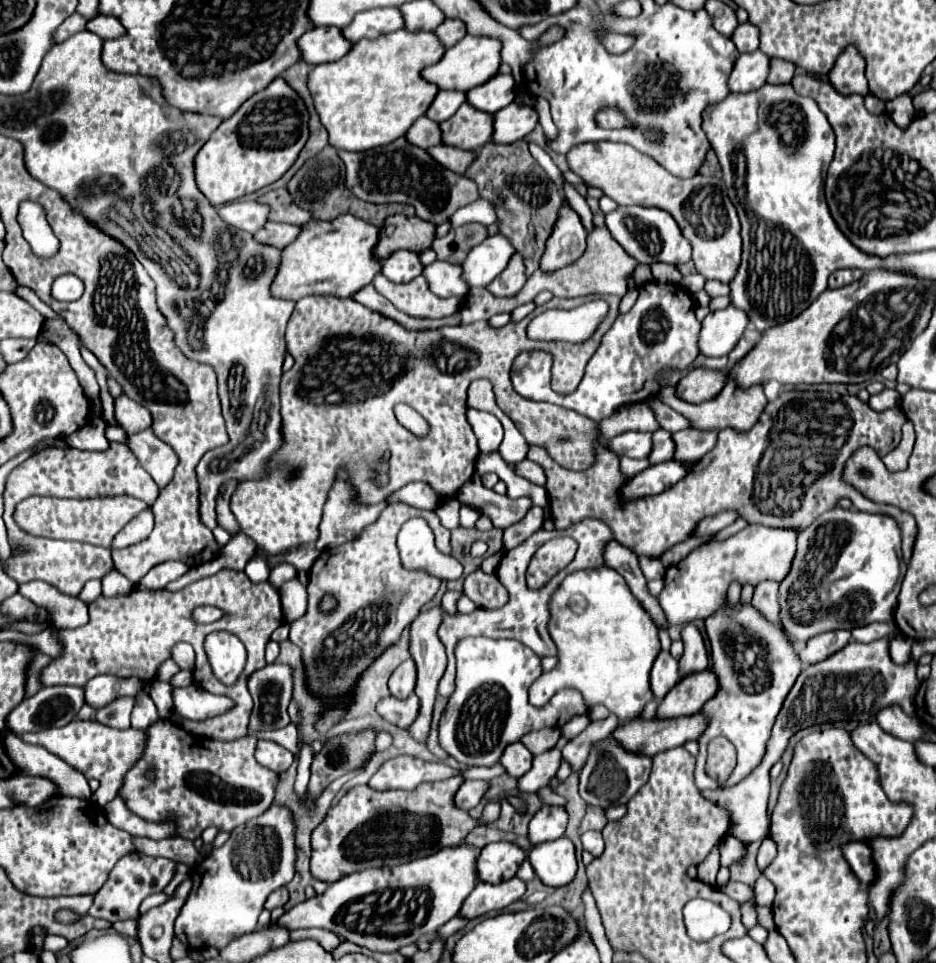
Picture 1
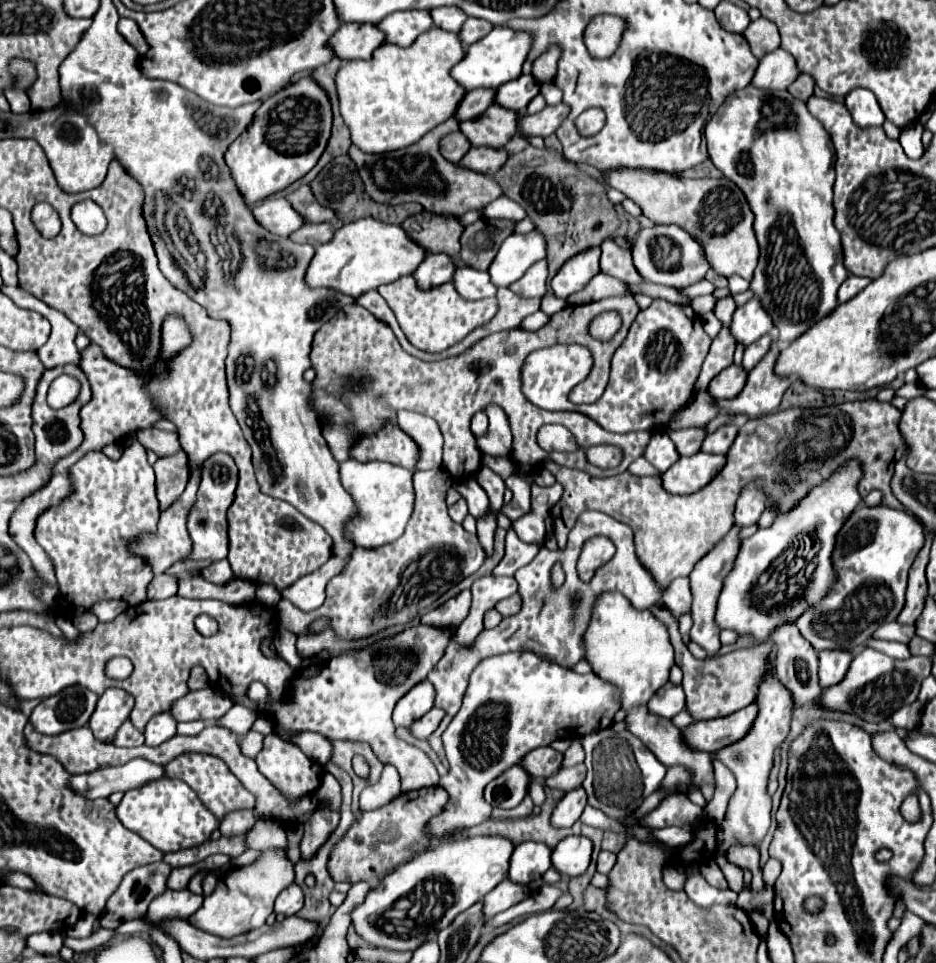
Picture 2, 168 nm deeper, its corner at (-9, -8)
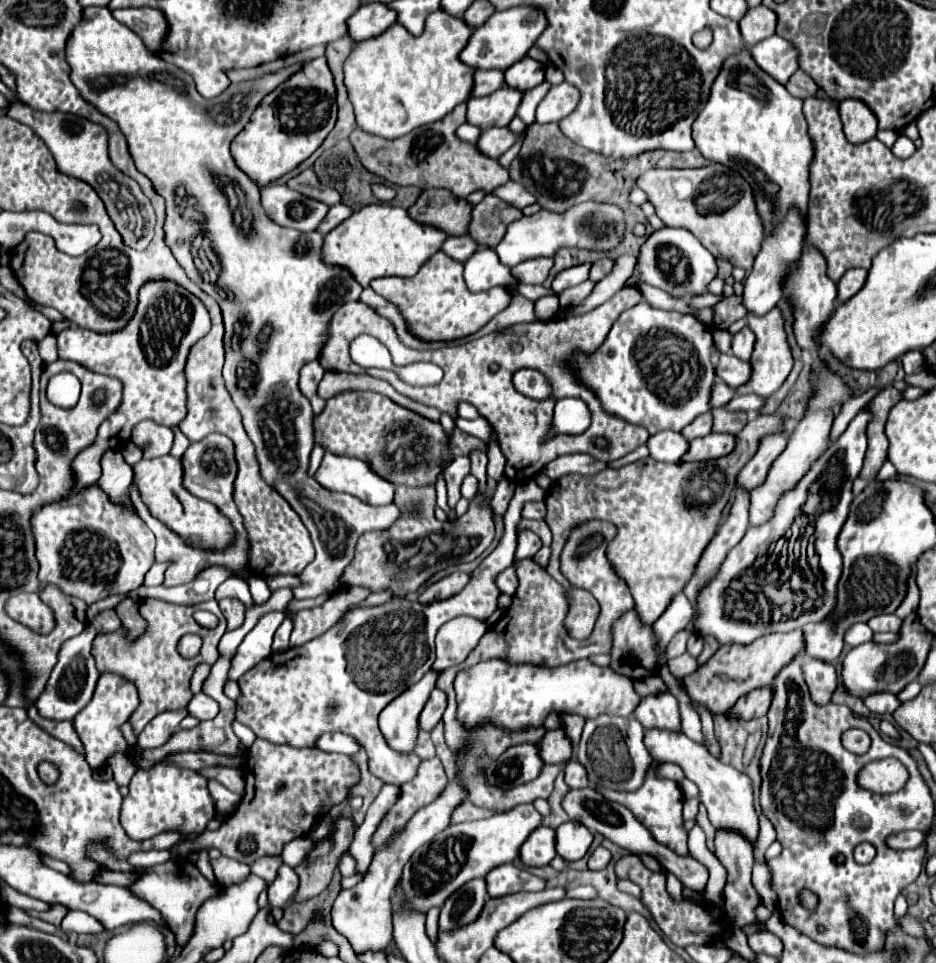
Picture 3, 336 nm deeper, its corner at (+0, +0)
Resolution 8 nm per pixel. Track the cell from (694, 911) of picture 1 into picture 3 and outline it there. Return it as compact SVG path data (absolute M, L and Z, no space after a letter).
M658 761L652 763L650 771L646 773L646 779L642 783L640 789L632 791L632 793L626 793L626 791L614 791L614 789L606 789L602 785L596 785L594 789L612 799L612 801L618 801L622 803L624 807L628 807L634 817L652 833L652 837L658 841L658 843L664 843L668 849L676 851L678 855L686 855L688 853L688 847L686 847L686 839L688 839L688 833L682 825L682 801L684 801L684 795L682 795L682 789L676 781L670 781L670 779L662 779L662 777L656 777L656 771L658 771Z

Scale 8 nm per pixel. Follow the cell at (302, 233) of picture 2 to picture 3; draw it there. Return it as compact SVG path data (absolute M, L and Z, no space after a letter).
M344 203L334 205L334 207L330 209L330 213L326 215L326 221L322 221L322 227L318 227L318 231L320 231L322 235L330 233L330 231L332 231L334 227L338 227L344 219L348 219L352 213L354 213L354 209L348 207L348 205L344 205Z

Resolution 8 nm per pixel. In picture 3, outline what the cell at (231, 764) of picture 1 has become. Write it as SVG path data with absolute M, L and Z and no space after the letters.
M210 769L210 773L202 773L208 779L220 781L224 787L228 787L232 793L242 795L244 793L244 773L236 769Z

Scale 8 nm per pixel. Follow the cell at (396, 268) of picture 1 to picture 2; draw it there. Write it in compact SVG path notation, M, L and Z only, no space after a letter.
M437 253L437 255L427 255L419 263L419 267L413 271L413 279L419 289L431 289L445 281L451 281L453 271L455 271L453 259L449 255Z

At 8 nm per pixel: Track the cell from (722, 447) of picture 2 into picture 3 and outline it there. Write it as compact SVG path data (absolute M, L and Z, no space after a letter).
M722 407L722 413L714 413L714 431L716 433L740 433L748 423L748 415L744 411L728 411Z

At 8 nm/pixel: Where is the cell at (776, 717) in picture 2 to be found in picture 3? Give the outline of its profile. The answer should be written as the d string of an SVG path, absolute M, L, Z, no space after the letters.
M716 833L714 845L716 845L718 861L728 871L728 879L726 879L726 887L724 887L724 907L728 911L728 917L730 917L732 925L736 925L736 927L754 925L758 921L756 919L756 907L760 905L760 897L758 897L758 893L750 881L752 863L754 863L752 845L746 845L746 841L742 841L742 837L738 837L736 833Z

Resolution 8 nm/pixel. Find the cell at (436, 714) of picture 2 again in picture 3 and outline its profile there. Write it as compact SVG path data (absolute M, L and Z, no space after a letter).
M434 689L420 713L420 727L424 731L432 731L438 725L438 721L442 719L444 709L446 709L446 693L440 689Z

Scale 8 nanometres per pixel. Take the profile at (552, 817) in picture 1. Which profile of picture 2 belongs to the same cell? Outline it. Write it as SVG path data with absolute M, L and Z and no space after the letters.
M583 787L565 793L565 797L553 809L551 825L555 829L569 829L581 817L585 805L587 805L587 795L583 793Z

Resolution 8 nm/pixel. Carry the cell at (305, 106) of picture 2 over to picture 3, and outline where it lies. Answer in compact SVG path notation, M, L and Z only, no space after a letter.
M318 57L308 61L302 71L262 99L262 105L254 111L254 117L246 129L242 129L234 139L234 159L244 173L254 177L254 181L264 187L306 161L336 125L336 115L338 105L334 77L328 69L326 57Z

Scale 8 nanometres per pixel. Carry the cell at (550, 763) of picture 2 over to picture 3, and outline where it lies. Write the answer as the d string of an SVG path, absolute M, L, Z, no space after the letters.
M564 729L548 731L540 741L540 747L542 747L542 757L548 765L566 763L572 757L572 741L564 733Z

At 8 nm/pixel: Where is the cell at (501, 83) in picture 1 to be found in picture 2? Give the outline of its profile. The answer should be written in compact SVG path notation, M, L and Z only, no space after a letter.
M521 75L497 89L495 103L515 113L521 113L535 95L539 95L539 83L535 83L531 75Z

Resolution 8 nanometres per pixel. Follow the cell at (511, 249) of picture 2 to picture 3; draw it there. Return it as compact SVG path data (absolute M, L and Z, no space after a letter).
M584 201L570 207L564 213L552 211L538 211L536 215L522 217L508 225L504 239L498 243L496 253L504 265L518 265L528 259L536 257L554 257L562 247L578 247L578 249L594 249L594 251L612 251L624 239L626 217L618 205L598 203L598 201Z

